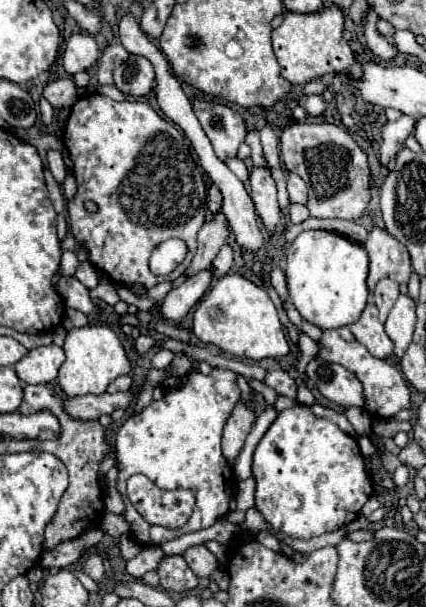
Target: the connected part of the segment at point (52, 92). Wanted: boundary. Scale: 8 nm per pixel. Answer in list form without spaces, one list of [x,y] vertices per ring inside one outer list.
[[[57,79],[57,81],[51,81],[49,85],[45,85],[43,97],[55,109],[67,109],[67,107],[71,107],[77,101],[79,89],[73,83],[73,79]]]

